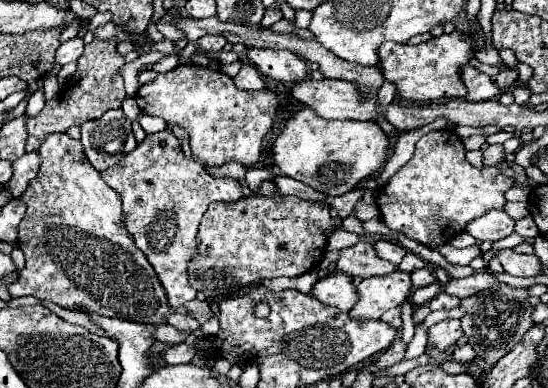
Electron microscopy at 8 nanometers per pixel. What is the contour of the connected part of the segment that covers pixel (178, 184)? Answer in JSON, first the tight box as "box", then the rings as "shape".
{"box":[101,127,243,309],"shape":[[[169,127],[159,131],[159,133],[149,133],[145,137],[145,141],[139,143],[131,153],[127,153],[115,167],[109,167],[109,169],[101,171],[101,177],[111,189],[115,189],[119,193],[119,197],[123,201],[125,227],[133,235],[135,245],[145,253],[147,261],[153,265],[159,281],[163,283],[163,287],[167,291],[171,307],[177,309],[179,305],[185,305],[187,301],[193,301],[197,291],[191,289],[191,285],[187,281],[187,263],[195,255],[197,227],[201,223],[203,213],[207,211],[207,207],[211,203],[217,203],[217,201],[229,203],[229,201],[237,201],[237,199],[243,197],[239,181],[233,179],[233,177],[213,177],[213,175],[209,175],[203,165],[199,165],[197,161],[189,159],[183,153],[181,139]]]}

